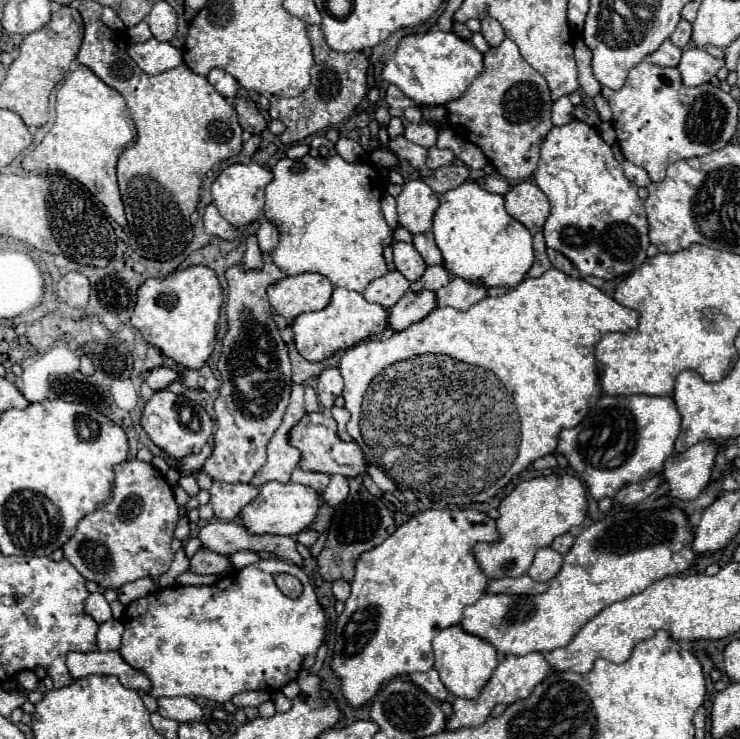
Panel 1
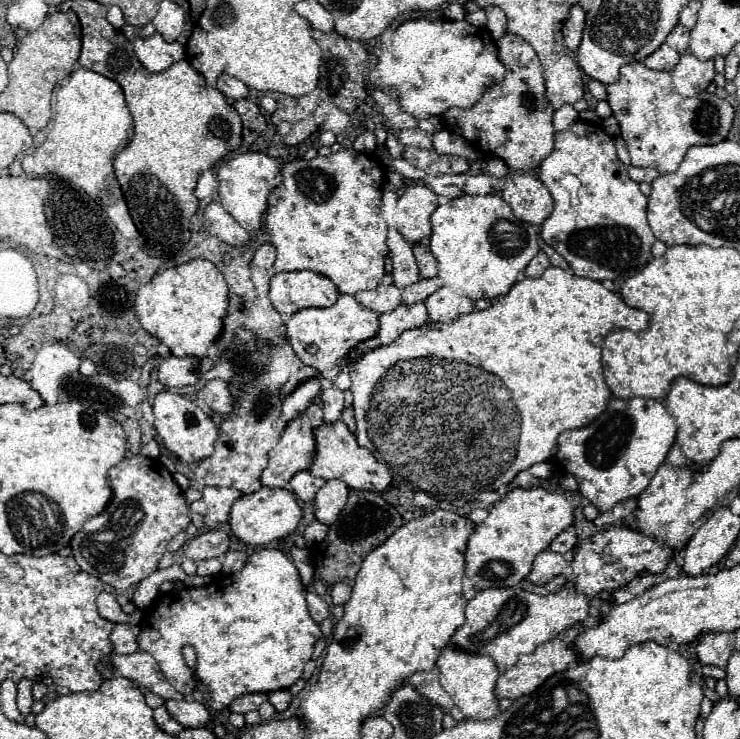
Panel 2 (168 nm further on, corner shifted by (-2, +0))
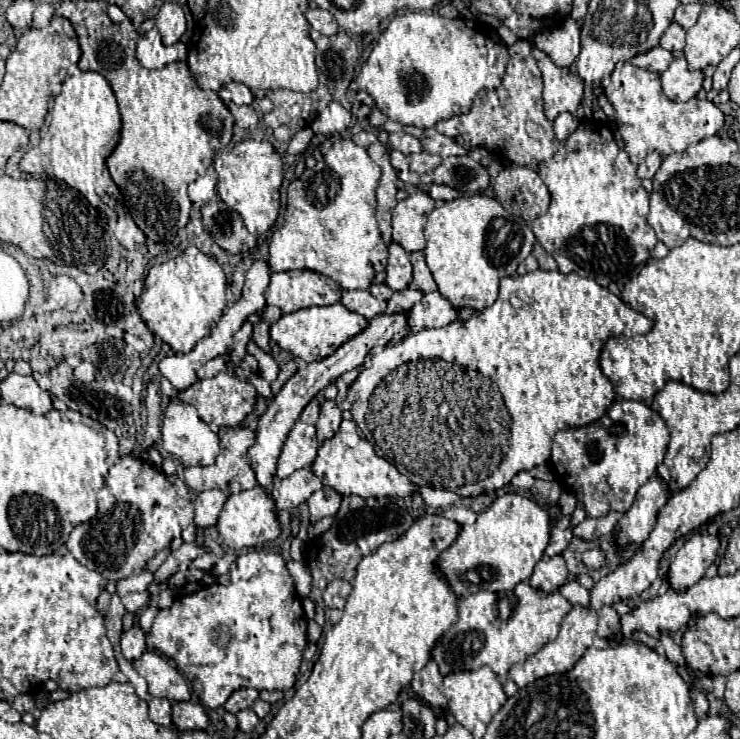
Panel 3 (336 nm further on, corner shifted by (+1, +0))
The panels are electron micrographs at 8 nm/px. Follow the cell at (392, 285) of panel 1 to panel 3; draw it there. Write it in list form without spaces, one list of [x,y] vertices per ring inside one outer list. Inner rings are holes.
[[[347,290],[347,292],[343,292],[341,304],[345,308],[349,308],[351,312],[361,314],[367,320],[375,318],[377,314],[383,314],[385,308],[387,308],[387,302],[371,296],[369,290]]]

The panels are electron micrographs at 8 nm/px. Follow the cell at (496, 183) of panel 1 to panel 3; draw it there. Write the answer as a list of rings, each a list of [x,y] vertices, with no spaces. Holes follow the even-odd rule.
[[[431,184],[431,188],[429,188],[427,194],[429,194],[435,202],[439,202],[439,200],[447,202],[447,200],[455,200],[455,198],[459,196],[457,190],[453,190],[453,188],[449,188],[449,186],[437,186],[437,184]]]

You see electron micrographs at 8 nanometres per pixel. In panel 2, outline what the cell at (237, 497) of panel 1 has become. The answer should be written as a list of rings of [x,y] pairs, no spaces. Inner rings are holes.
[[[206,486],[204,492],[204,502],[208,506],[208,518],[214,520],[214,522],[228,522],[228,516],[230,516],[230,510],[232,510],[232,504],[242,496],[240,490],[236,488],[212,488],[212,486]]]

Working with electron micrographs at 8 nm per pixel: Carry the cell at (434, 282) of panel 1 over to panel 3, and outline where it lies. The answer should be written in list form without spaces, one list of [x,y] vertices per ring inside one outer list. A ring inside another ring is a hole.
[[[413,288],[399,290],[399,292],[395,292],[395,294],[389,298],[385,314],[393,314],[393,312],[407,312],[407,310],[411,310],[411,306],[413,306],[415,302],[419,302],[419,300],[421,300],[421,296],[423,296],[423,294],[421,294],[419,290],[413,290]]]

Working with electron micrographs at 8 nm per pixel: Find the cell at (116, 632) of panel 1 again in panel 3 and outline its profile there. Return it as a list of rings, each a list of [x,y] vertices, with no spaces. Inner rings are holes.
[[[133,626],[131,630],[121,634],[121,652],[127,660],[139,660],[141,654],[147,650],[145,644],[145,632],[139,626]]]

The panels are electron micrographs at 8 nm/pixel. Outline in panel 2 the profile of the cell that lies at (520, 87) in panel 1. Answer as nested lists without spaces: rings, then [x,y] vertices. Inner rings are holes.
[[[510,32],[496,42],[496,48],[498,60],[506,66],[504,80],[488,84],[472,108],[450,108],[444,112],[444,118],[450,124],[450,130],[478,144],[484,152],[502,158],[510,170],[524,172],[538,166],[554,148],[554,108],[546,98],[542,64],[534,48]]]

